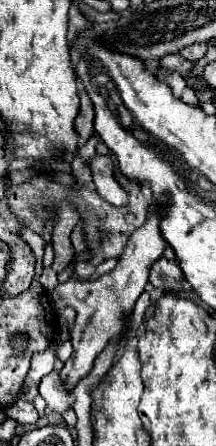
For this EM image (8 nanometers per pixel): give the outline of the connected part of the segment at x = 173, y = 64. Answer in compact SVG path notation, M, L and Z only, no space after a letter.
M178 54L164 56L164 58L160 60L160 66L158 66L158 70L172 70L172 72L178 72L178 74L186 74L190 68L192 68L192 62L184 60L184 58L178 56Z

